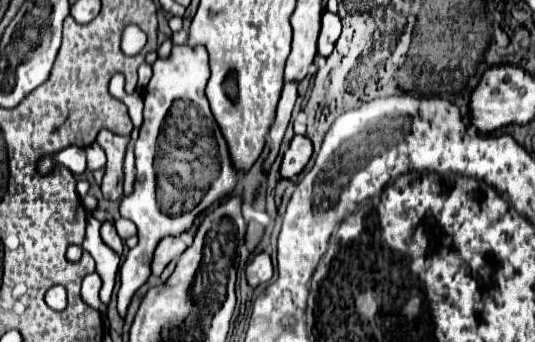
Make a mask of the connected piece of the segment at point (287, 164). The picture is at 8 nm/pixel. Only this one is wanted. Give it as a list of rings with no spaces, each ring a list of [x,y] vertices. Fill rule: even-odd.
[[[294,136],[280,166],[282,178],[292,178],[300,174],[302,168],[308,164],[310,156],[312,156],[312,142],[306,136]]]

